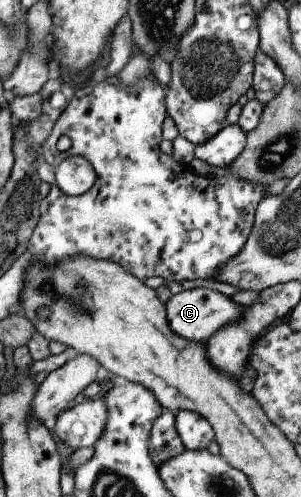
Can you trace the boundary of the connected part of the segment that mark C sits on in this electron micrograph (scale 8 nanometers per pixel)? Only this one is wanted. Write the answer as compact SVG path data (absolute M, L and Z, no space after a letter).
M195 287L174 294L166 300L165 314L168 320L168 327L172 333L191 342L203 343L210 335L214 335L220 327L240 321L242 305L234 303L228 296L219 292Z

